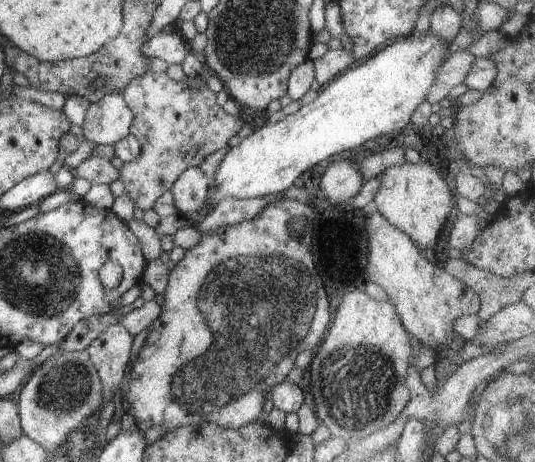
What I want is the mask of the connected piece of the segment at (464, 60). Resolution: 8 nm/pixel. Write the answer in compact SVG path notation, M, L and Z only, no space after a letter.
M464 50L455 51L438 70L435 84L428 90L426 101L431 104L441 102L443 98L448 97L449 91L457 85L463 85L463 80L467 72L471 70L476 57Z

